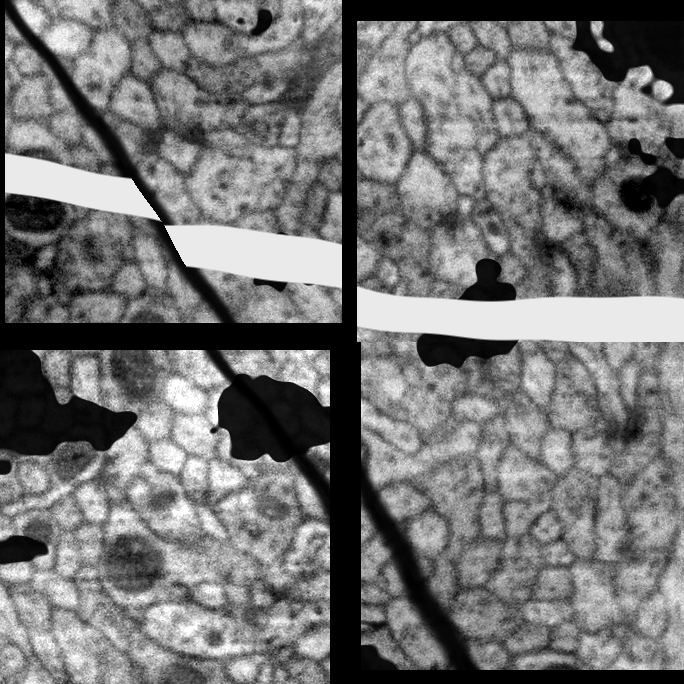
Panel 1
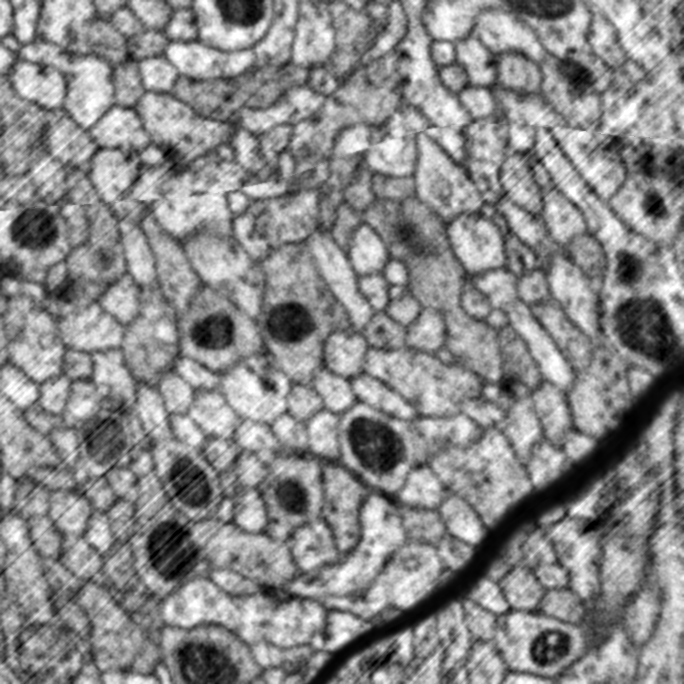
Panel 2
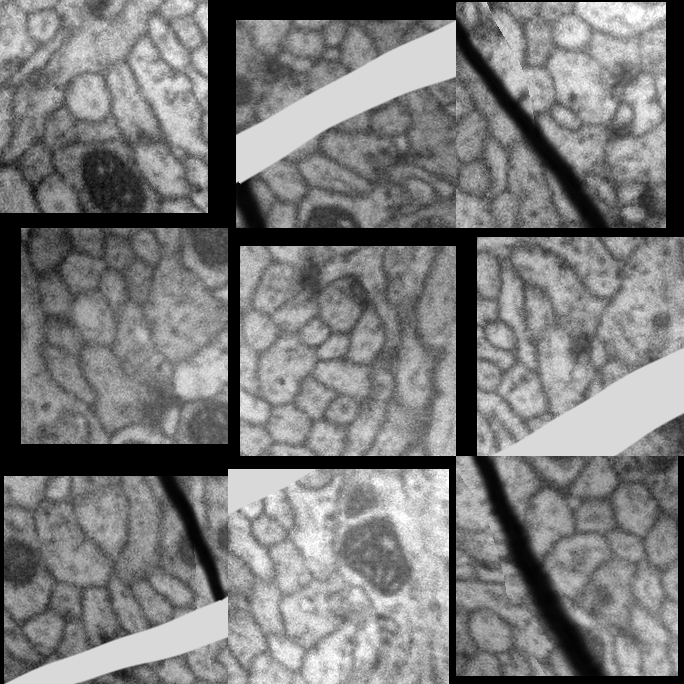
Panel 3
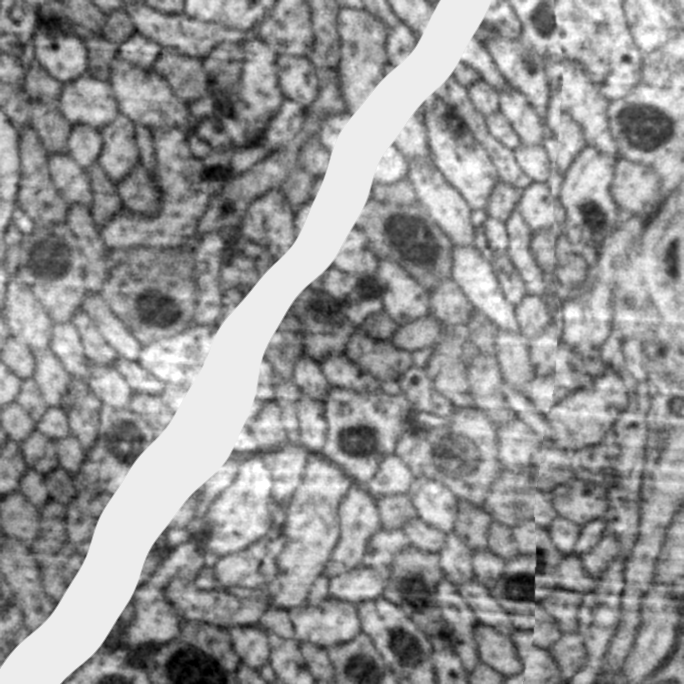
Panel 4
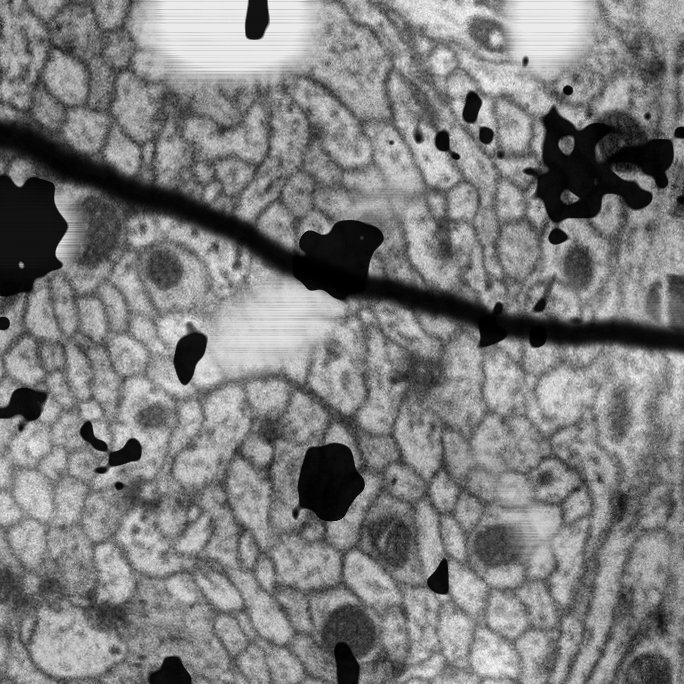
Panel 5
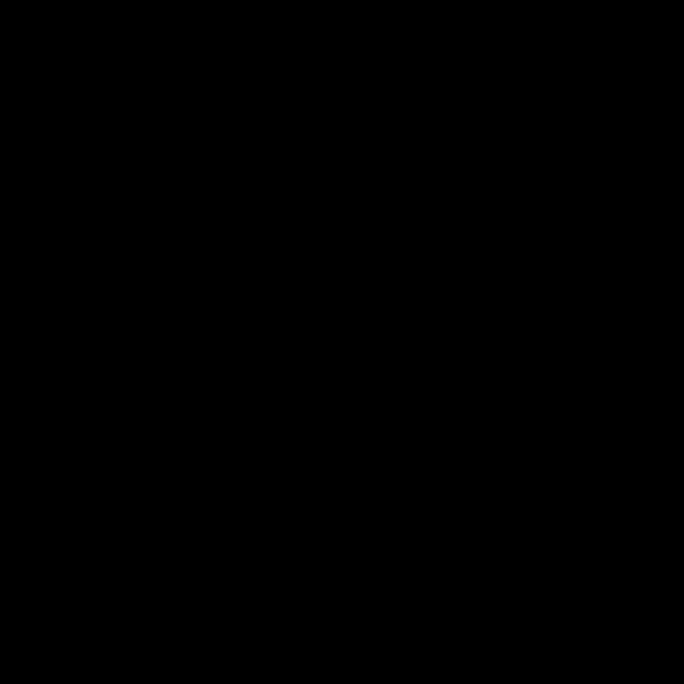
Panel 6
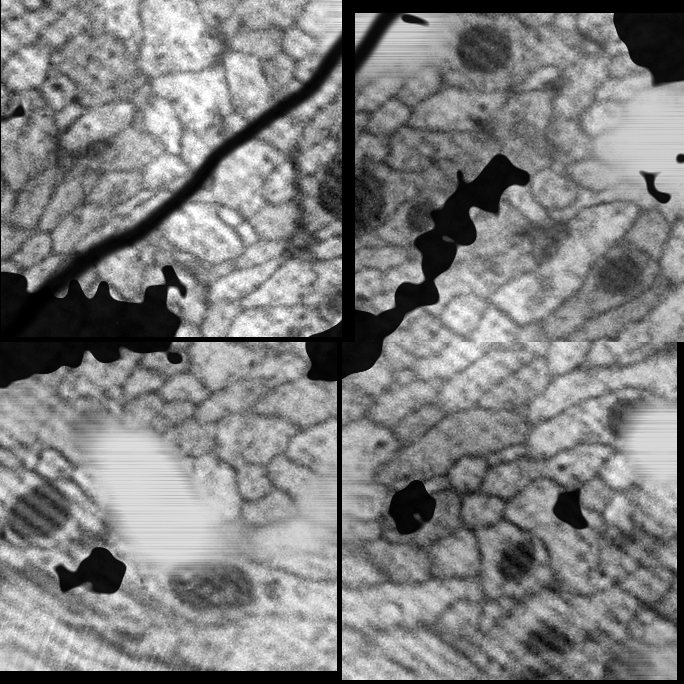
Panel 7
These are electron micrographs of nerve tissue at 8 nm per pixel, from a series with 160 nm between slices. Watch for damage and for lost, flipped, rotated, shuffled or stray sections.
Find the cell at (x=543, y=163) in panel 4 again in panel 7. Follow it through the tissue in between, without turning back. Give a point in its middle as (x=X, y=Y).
(x=458, y=555)

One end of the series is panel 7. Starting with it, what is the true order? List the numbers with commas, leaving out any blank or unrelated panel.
7, 5, 4, 3, 2, 1

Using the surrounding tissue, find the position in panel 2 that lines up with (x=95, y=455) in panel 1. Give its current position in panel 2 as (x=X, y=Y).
(x=127, y=442)

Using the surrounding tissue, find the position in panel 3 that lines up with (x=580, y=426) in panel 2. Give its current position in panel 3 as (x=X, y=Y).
(x=300, y=644)

